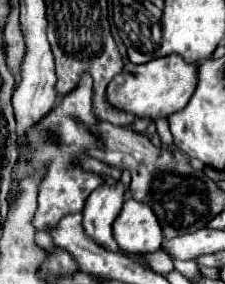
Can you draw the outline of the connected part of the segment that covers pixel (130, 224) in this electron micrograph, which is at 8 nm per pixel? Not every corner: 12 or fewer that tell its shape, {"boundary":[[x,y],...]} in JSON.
{"boundary":[[126,199],[114,239],[126,253],[154,253],[164,237],[152,209]]}

